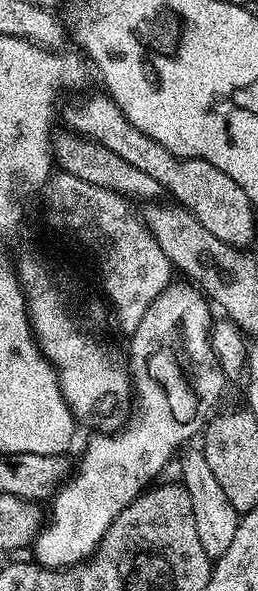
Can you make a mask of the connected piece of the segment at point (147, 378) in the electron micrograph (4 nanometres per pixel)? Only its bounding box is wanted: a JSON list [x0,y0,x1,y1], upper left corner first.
[32,283,228,570]

